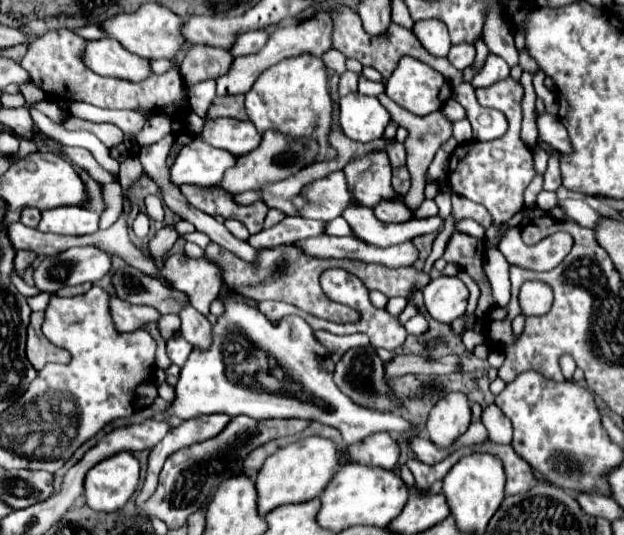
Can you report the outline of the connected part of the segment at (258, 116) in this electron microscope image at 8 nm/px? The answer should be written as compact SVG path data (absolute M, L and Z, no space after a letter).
M303 54L297 58L287 58L279 62L279 66L271 66L271 70L265 70L257 78L255 86L245 94L245 112L261 136L267 130L277 130L287 140L311 138L319 146L315 162L335 158L335 150L329 144L333 104L329 98L325 64L321 58Z

